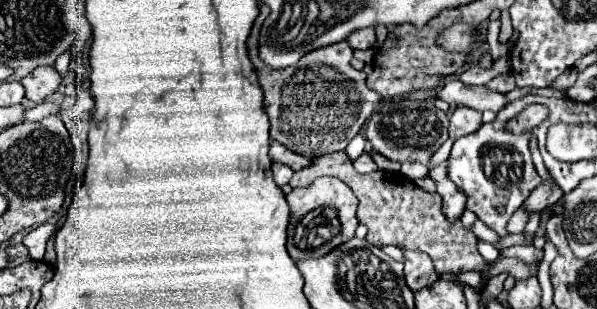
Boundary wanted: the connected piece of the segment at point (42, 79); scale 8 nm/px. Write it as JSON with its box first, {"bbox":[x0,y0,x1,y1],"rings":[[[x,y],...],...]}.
{"bbox":[21,67,61,103],"rings":[[[37,67],[21,83],[25,87],[25,97],[33,103],[41,103],[45,97],[57,91],[61,79],[53,67]]]}

